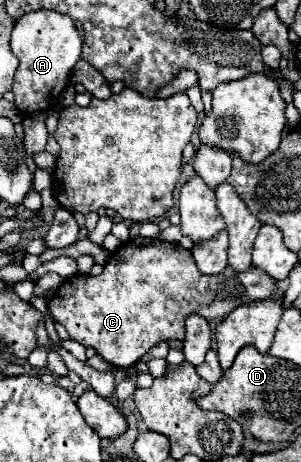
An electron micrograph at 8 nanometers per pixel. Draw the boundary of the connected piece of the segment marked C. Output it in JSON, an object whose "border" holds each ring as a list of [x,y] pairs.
{"border":[[[130,238],[116,250],[116,260],[108,260],[104,264],[102,274],[98,276],[72,276],[58,292],[56,300],[48,304],[48,314],[54,322],[60,322],[72,340],[82,346],[92,346],[98,356],[118,368],[128,368],[136,364],[150,348],[160,342],[168,342],[172,338],[184,340],[186,334],[186,318],[190,314],[200,314],[206,320],[222,320],[234,308],[248,304],[252,300],[268,300],[278,290],[276,280],[260,268],[250,268],[246,272],[230,270],[230,266],[218,276],[200,274],[192,252],[182,248],[180,244],[172,244],[166,240],[152,238]]]}

